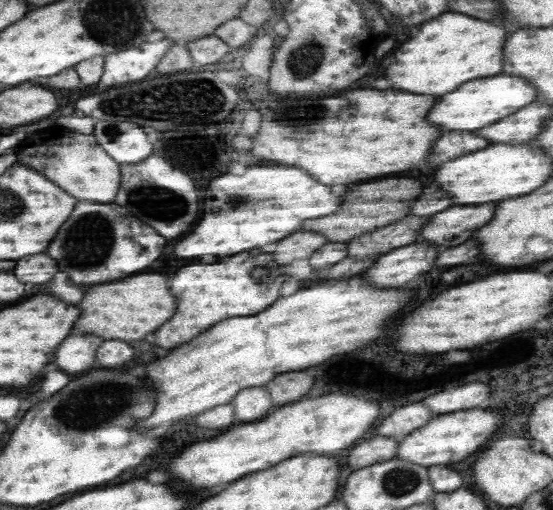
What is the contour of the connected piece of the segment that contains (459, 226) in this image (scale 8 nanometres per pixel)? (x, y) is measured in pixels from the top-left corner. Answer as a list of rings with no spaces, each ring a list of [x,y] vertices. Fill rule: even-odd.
[[[494,204],[482,206],[452,206],[440,214],[434,214],[426,226],[424,236],[420,232],[420,240],[424,238],[430,244],[442,244],[446,248],[458,246],[472,236],[472,230],[490,222],[494,212]]]

